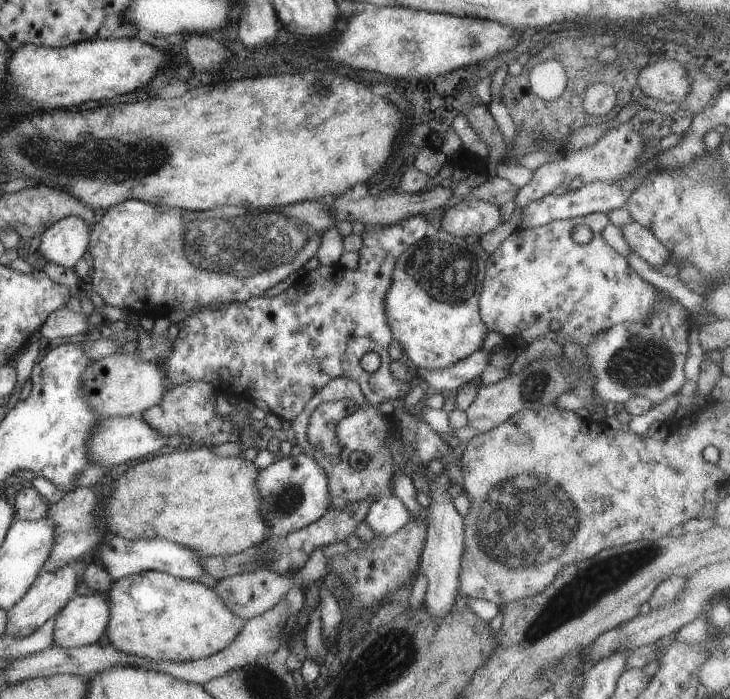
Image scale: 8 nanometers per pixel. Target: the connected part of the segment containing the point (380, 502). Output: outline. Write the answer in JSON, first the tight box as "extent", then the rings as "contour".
{"extent":[363,494,409,536],"contour":[[[393,494],[372,501],[363,522],[374,536],[389,536],[409,521],[409,510]]]}

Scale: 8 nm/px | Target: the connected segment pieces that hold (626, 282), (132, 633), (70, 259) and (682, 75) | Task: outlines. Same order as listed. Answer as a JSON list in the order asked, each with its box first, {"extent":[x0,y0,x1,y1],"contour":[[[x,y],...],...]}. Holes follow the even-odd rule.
[{"extent":[479,220,657,347],"contour":[[[555,220],[555,222],[549,222],[543,226],[537,228],[525,228],[521,230],[516,228],[507,238],[505,238],[499,245],[492,251],[489,258],[486,260],[486,268],[484,272],[483,282],[481,284],[481,290],[479,292],[479,314],[480,320],[484,324],[488,332],[496,332],[497,334],[503,334],[503,338],[509,341],[516,341],[517,343],[530,344],[537,337],[549,338],[561,344],[564,340],[575,342],[579,347],[586,347],[588,344],[593,344],[593,340],[597,338],[597,334],[603,334],[607,328],[611,328],[613,324],[621,322],[645,322],[653,302],[655,302],[655,296],[657,296],[657,289],[653,287],[647,281],[644,281],[631,267],[628,267],[627,260],[624,256],[621,256],[618,252],[615,252],[608,244],[605,244],[600,232],[593,233],[590,242],[587,244],[577,244],[571,239],[571,230],[579,226],[579,222],[573,222],[571,220]],[[551,322],[559,322],[559,330],[549,330],[549,324]]]},{"extent":[103,570,243,662],"contour":[[[149,570],[122,576],[111,582],[104,595],[109,618],[103,634],[117,652],[152,662],[187,662],[202,659],[225,648],[243,625],[215,596],[211,587]]]},{"extent":[38,216,90,268],"contour":[[[66,216],[51,224],[38,237],[38,251],[46,262],[73,268],[81,256],[87,255],[90,227],[82,218]]]},{"extent":[637,57,691,103],"contour":[[[654,57],[637,74],[637,86],[645,97],[679,103],[689,94],[691,77],[677,60]]]}]

